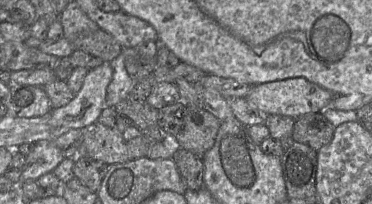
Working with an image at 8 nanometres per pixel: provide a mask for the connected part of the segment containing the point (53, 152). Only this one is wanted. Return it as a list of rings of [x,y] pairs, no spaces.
[[[53,140],[36,142],[21,169],[21,182],[36,181],[43,174],[53,172],[64,158],[64,151]]]

